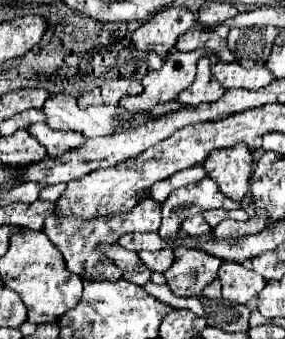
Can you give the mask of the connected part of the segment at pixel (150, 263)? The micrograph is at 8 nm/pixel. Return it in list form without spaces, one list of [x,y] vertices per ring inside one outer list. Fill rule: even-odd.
[[[160,249],[160,251],[140,251],[138,253],[140,261],[144,261],[144,265],[150,271],[166,271],[172,261],[174,261],[174,251],[172,249]]]

